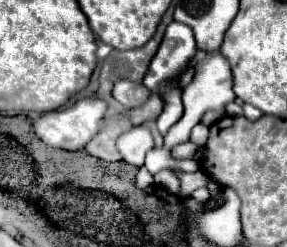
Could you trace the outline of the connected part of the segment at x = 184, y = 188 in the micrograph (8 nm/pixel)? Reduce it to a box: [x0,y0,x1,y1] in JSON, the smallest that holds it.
[177,170,207,197]

